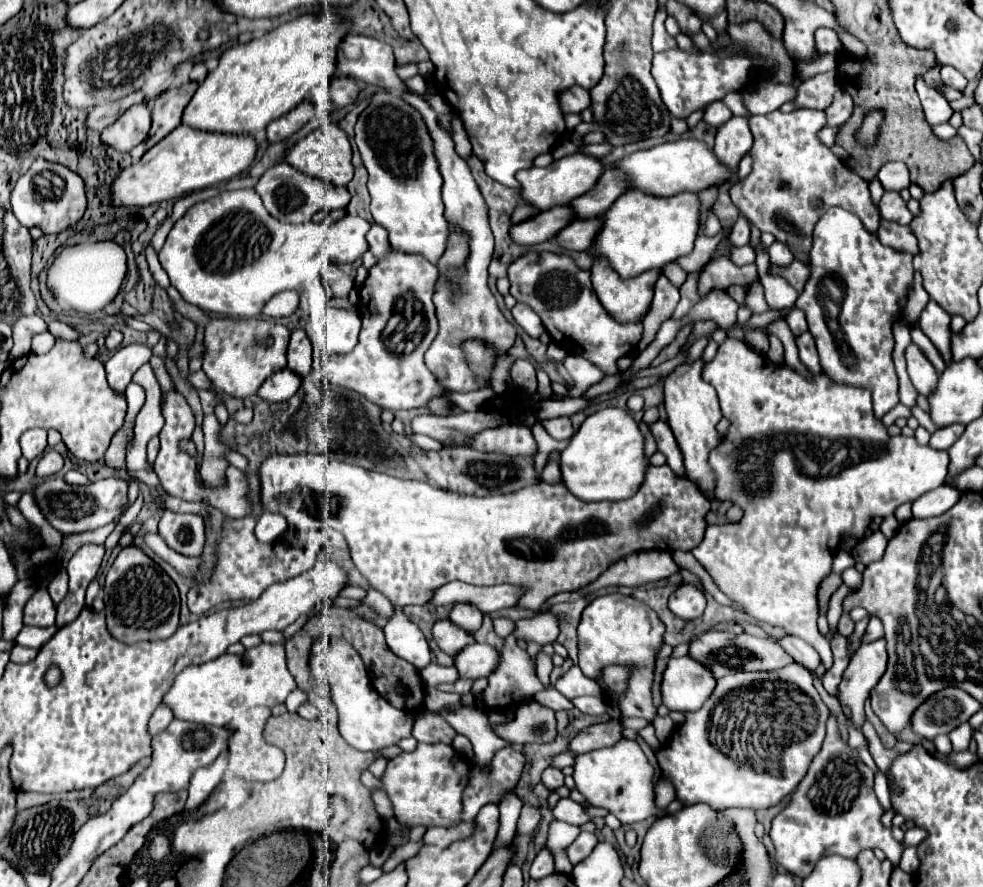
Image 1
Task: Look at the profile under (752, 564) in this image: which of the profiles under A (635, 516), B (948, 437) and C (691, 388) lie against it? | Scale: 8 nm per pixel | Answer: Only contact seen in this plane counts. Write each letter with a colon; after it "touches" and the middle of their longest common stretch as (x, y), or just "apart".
A: touches (701, 539)
B: touches (936, 449)
C: touches (712, 387)

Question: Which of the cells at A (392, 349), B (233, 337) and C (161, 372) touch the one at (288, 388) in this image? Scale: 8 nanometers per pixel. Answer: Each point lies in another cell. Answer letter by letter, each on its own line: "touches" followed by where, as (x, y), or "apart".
A: apart
B: touches (267, 377)
C: apart

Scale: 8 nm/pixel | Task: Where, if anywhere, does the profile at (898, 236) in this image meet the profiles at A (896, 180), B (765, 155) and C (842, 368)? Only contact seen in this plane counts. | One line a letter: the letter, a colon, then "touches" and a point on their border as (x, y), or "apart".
A: apart
B: touches (878, 225)
C: touches (892, 247)

